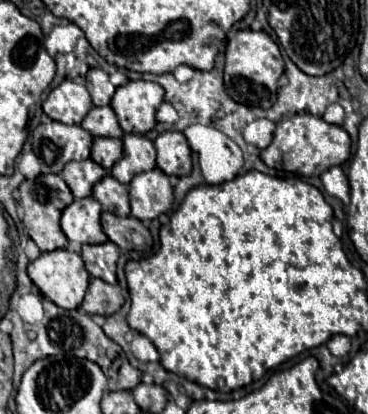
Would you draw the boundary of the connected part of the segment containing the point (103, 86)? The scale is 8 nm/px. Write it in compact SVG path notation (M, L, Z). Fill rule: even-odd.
M99 67L89 69L85 85L91 93L93 105L109 105L113 93L115 93L115 87L109 83L109 75L103 69L99 69Z

